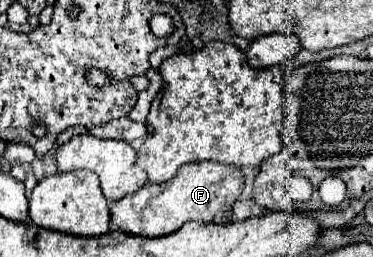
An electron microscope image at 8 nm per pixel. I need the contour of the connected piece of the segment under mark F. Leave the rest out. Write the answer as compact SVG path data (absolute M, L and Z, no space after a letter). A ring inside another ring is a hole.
M214 162L186 164L174 180L166 184L146 184L138 192L116 200L110 206L110 224L116 230L142 236L164 236L176 232L184 222L228 224L232 204L240 198L242 172L234 166L218 166Z

